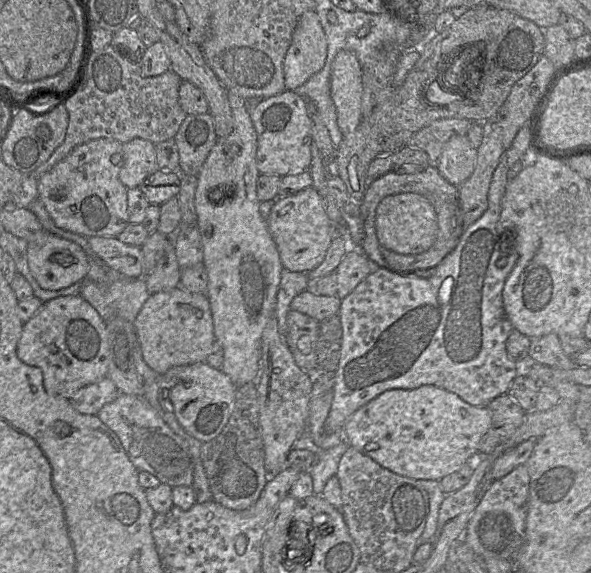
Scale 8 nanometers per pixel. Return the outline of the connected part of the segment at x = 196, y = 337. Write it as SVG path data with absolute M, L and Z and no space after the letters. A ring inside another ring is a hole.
M180 285L150 294L133 325L143 360L160 375L175 366L204 362L215 341L207 295L189 292Z

